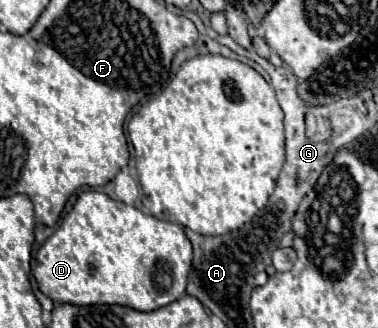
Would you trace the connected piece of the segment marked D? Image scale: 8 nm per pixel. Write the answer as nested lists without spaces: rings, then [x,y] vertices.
[[[83,191],[79,197],[77,197],[77,203],[73,205],[73,209],[63,217],[61,225],[57,227],[57,231],[41,245],[41,249],[37,251],[37,265],[33,269],[33,277],[37,279],[37,285],[39,285],[39,291],[47,297],[51,297],[55,303],[71,303],[71,305],[125,305],[125,307],[131,307],[131,309],[137,309],[137,311],[155,311],[159,307],[165,307],[169,303],[173,303],[175,299],[179,299],[183,293],[185,293],[185,285],[187,285],[187,275],[189,275],[189,269],[191,269],[191,259],[193,259],[193,251],[191,251],[191,241],[187,239],[185,231],[181,225],[177,223],[169,223],[169,221],[161,221],[153,215],[147,215],[131,205],[125,205],[121,201],[115,201],[111,199],[109,195],[105,193],[99,193],[99,191]]]

